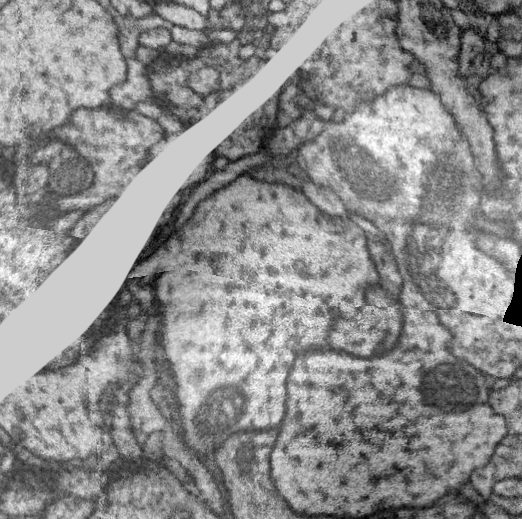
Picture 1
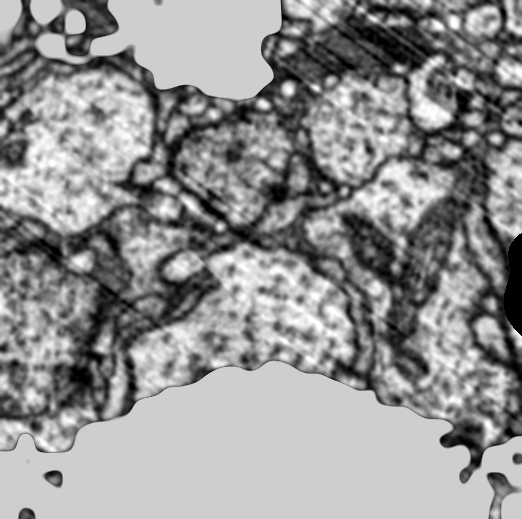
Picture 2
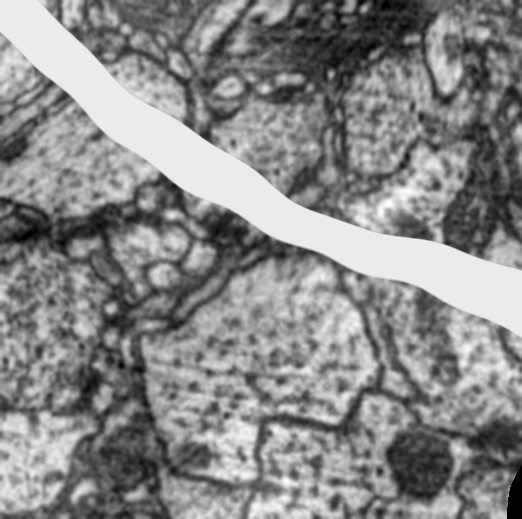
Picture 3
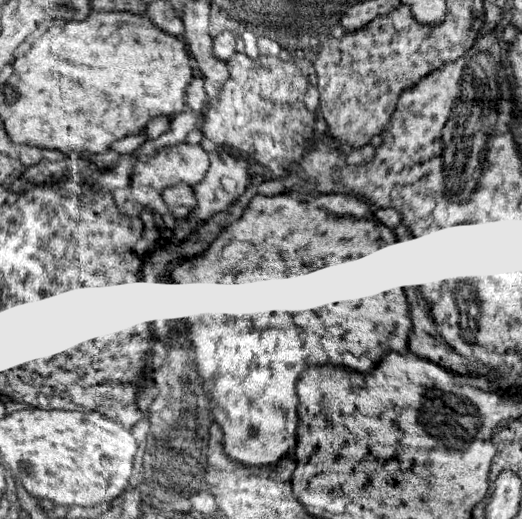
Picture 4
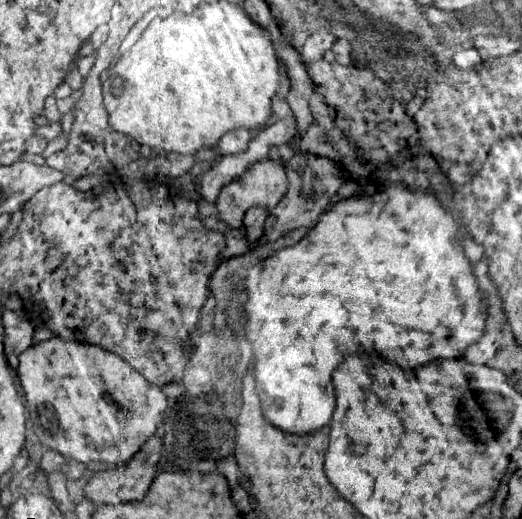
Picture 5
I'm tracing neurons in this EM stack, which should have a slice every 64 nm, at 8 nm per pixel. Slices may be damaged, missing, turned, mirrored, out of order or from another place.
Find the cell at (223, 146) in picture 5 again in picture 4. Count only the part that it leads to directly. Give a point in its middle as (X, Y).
(161, 126)

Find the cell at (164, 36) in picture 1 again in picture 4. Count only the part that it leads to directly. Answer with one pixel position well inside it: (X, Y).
(224, 47)

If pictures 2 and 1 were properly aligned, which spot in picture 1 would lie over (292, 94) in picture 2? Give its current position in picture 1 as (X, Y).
(258, 17)

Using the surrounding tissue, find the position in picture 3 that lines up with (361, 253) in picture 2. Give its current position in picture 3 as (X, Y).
(395, 230)

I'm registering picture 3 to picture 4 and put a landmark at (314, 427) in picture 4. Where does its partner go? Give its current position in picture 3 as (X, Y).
(279, 467)

